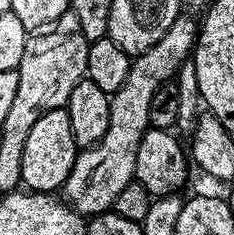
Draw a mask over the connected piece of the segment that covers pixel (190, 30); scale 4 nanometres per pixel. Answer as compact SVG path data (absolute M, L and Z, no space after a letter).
M179 16L157 43L132 59L123 88L119 88L109 99L111 116L107 120L107 132L103 132L94 146L86 146L78 153L63 187L64 201L78 214L92 216L112 211L115 196L119 196L119 192L134 181L139 144L146 130L150 129L151 96L155 96L157 89L176 75L190 57L197 41L198 23L185 17Z

